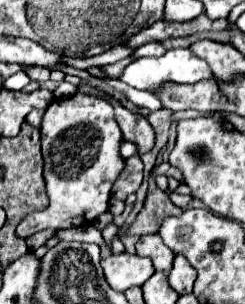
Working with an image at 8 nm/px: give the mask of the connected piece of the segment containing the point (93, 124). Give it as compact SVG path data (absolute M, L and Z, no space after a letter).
M76 92L72 98L52 100L42 116L40 132L50 206L28 214L18 224L16 234L20 238L28 238L46 228L62 230L92 224L96 216L108 212L112 182L124 168L124 158L120 156L122 138L114 120L114 106L104 98Z

